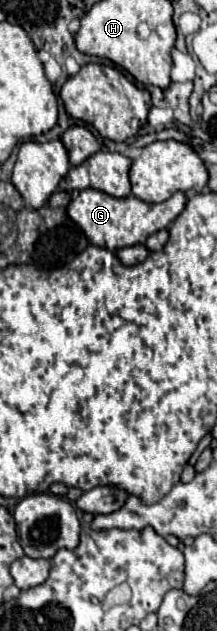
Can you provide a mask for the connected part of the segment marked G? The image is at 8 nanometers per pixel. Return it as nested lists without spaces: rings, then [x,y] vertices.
[[[84,189],[68,205],[68,215],[76,225],[82,227],[90,243],[104,247],[108,251],[116,251],[122,247],[144,243],[146,237],[154,235],[156,231],[168,229],[170,223],[178,217],[178,213],[182,213],[184,207],[186,207],[186,195],[182,191],[174,193],[170,199],[162,203],[144,203],[142,199],[136,197],[118,199],[98,189]]]

